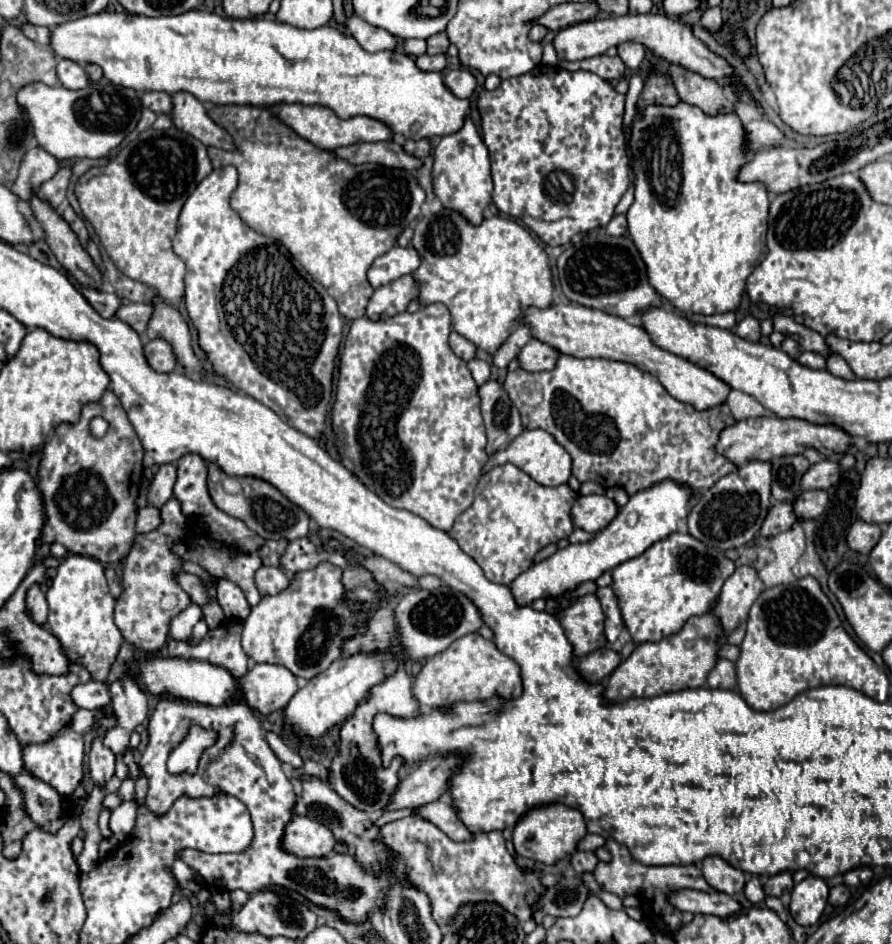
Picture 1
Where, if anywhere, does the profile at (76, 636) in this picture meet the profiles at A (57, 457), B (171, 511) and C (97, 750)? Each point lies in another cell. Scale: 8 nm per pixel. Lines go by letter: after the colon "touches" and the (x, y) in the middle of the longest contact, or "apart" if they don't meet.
A: touches (89, 556)
B: touches (115, 621)
C: apart

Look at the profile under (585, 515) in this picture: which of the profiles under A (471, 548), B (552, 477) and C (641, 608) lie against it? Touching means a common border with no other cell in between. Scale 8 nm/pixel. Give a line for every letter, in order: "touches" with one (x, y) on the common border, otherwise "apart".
A: touches (571, 511)
B: apart
C: apart

